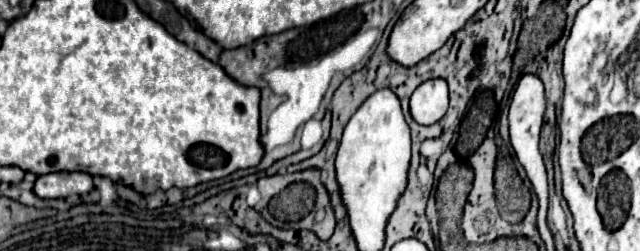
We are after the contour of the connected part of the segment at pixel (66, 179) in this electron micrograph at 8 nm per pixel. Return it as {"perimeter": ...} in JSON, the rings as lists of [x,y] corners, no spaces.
{"perimeter":[[[54,172],[38,176],[34,192],[38,198],[68,198],[72,194],[88,194],[94,188],[92,176],[86,172]]]}

